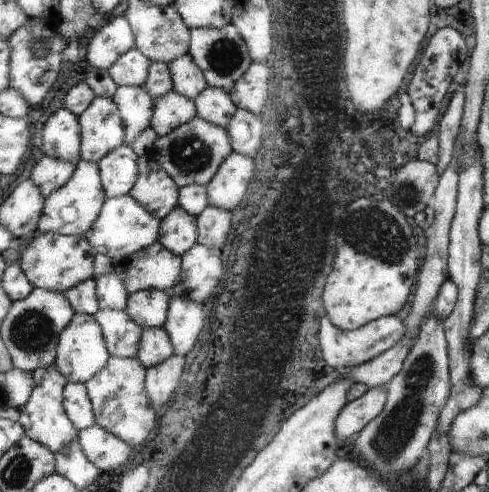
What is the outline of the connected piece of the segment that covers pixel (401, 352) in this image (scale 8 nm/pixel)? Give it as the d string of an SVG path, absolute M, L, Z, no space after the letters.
M402 336L388 351L365 364L341 369L339 376L346 376L355 383L364 383L369 388L386 385L403 366L405 357L414 345L414 336Z

